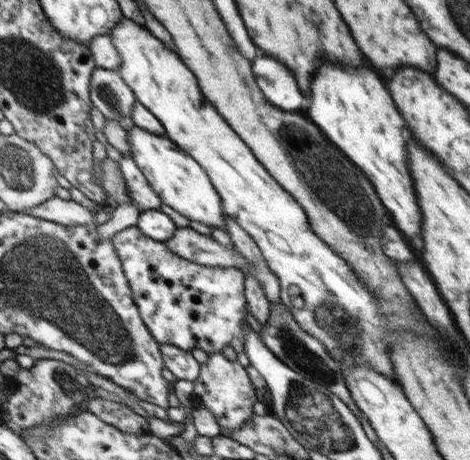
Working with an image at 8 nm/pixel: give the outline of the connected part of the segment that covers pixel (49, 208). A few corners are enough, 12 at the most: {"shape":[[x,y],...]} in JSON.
{"shape":[[51,197],[22,211],[64,226],[97,228],[94,210]]}

